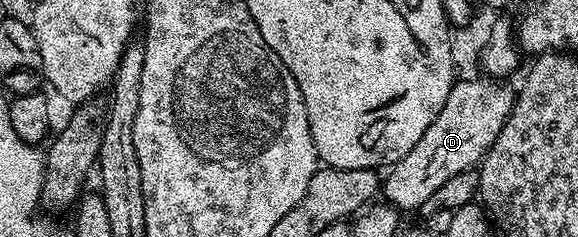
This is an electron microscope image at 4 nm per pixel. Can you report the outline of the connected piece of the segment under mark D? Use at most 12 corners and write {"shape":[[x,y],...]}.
{"shape":[[457,80],[426,135],[387,170],[382,197],[419,211],[483,161],[514,93]]}

